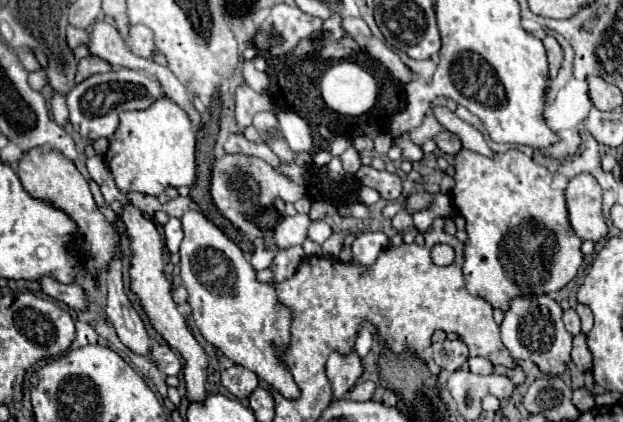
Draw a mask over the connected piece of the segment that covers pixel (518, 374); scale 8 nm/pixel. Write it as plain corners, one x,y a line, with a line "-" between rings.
515,362
515,366
513,366
513,368
507,368
507,366
495,366
495,372
509,376
509,378
513,380
513,384
515,384
515,386
519,386
519,384
525,380
523,368
521,368
521,364
519,364
519,362

